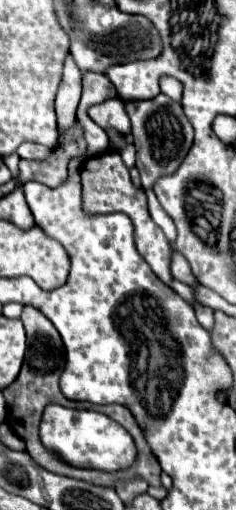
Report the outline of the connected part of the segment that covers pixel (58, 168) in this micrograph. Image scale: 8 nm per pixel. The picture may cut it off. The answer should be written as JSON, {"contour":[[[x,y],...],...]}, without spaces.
{"contour":[[[71,142],[71,146],[63,146],[55,158],[49,160],[21,160],[19,162],[19,180],[37,180],[51,188],[61,186],[67,180],[67,162],[71,156],[77,156],[77,144]]]}

